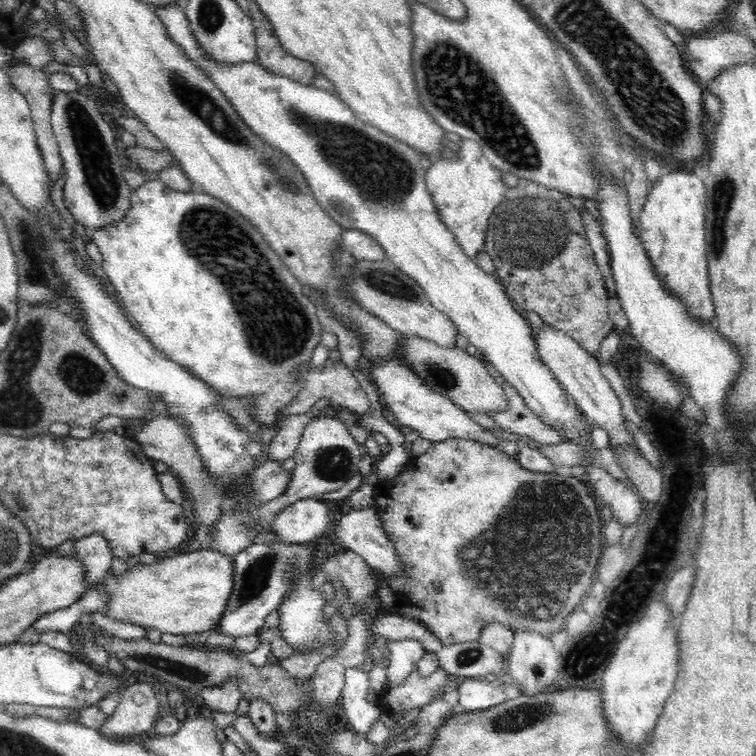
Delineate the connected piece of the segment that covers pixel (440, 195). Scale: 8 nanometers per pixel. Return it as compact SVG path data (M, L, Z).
M461 139L457 143L456 158L436 160L425 172L425 181L442 223L456 237L462 251L475 260L478 252L484 252L489 218L509 188L502 181L502 171L484 156L476 141Z

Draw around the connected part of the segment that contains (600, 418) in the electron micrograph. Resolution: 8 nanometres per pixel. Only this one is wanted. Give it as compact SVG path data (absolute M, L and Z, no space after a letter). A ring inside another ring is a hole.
M546 323L542 328L535 329L534 335L539 359L553 372L555 379L563 385L566 393L581 408L585 418L594 421L597 428L607 432L610 450L618 445L635 445L623 423L626 418L622 415L620 399L610 382L600 373L598 360L565 332Z

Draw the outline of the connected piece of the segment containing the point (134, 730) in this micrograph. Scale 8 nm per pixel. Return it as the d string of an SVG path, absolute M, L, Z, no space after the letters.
M139 681L119 693L115 712L100 728L110 739L123 739L142 734L154 727L160 717L160 702L148 683Z

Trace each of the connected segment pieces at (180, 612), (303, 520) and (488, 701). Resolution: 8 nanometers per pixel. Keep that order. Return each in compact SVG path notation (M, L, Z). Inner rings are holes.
M216 550L175 551L152 564L137 563L126 569L120 578L108 571L106 582L97 590L108 593L107 616L114 620L161 633L197 635L216 630L233 594L234 573L232 560Z
M316 498L294 502L276 516L272 528L278 540L289 544L317 540L330 521L329 507Z
M466 677L459 685L454 700L457 700L467 712L482 711L506 700L502 682L477 680Z

